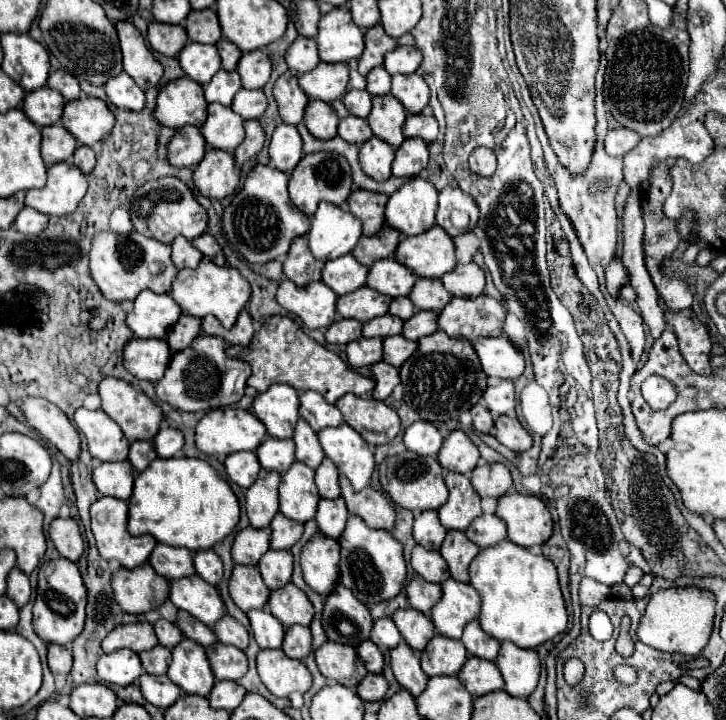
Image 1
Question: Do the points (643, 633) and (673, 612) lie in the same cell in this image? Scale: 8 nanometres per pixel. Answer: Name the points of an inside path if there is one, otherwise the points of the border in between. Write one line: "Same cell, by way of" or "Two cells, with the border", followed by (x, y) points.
Same cell, by way of (661, 630)

